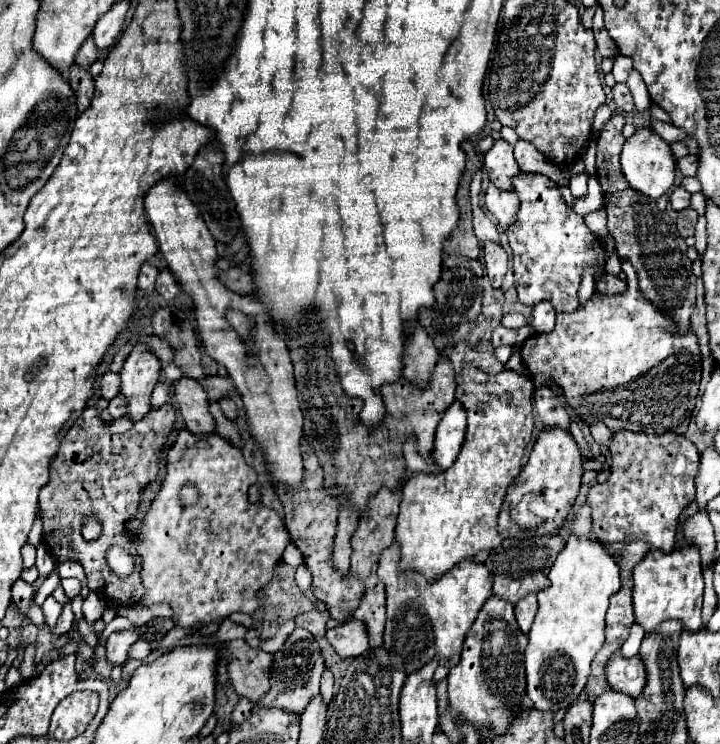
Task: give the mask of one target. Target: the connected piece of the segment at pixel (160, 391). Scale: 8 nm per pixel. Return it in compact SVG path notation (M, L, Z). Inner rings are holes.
M159 382L151 394L151 404L153 406L165 406L169 400L169 386L165 382Z

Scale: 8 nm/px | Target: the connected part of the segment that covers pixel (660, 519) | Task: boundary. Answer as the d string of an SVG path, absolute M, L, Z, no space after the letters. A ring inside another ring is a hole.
M617 430L615 438L609 446L611 452L611 476L605 482L597 482L591 486L587 494L587 504L591 506L591 522L593 522L593 536L603 544L615 542L635 542L645 540L651 548L659 548L669 552L673 548L675 528L679 514L685 506L695 500L695 476L699 466L699 452L685 436L677 434L661 434L661 436L647 436Z

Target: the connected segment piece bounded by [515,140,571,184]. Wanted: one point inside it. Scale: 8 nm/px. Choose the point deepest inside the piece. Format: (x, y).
(530, 160)

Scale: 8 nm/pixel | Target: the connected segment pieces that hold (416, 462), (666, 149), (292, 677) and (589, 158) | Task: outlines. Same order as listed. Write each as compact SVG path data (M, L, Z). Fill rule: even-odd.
M407 440L405 442L405 448L403 448L403 452L405 452L405 460L407 460L407 468L411 470L411 472L427 472L427 462L417 454L417 450L415 450L415 444L411 442L411 440Z
M651 128L637 130L625 142L623 152L621 152L621 168L623 168L625 180L629 182L629 186L633 186L633 190L637 190L639 194L645 194L653 200L663 196L675 180L675 156L671 152L671 146L659 134L655 134Z
M295 628L293 634L289 634L289 638L285 640L285 644L273 654L273 666L271 666L271 688L269 692L265 692L257 702L249 700L249 698L239 698L239 702L235 704L233 712L231 712L231 724L241 724L245 718L249 718L251 710L255 706L269 706L269 708L281 708L281 710L289 710L291 714L301 714L305 710L305 706L313 700L313 696L319 694L319 682L321 682L321 674L323 674L325 666L323 666L323 656L319 652L319 646L313 638L313 634L305 628Z
M595 138L589 142L589 146L587 146L587 152L583 154L583 162L585 162L585 170L587 170L587 174L589 176L595 176L595 146L597 146L597 142L595 142Z

